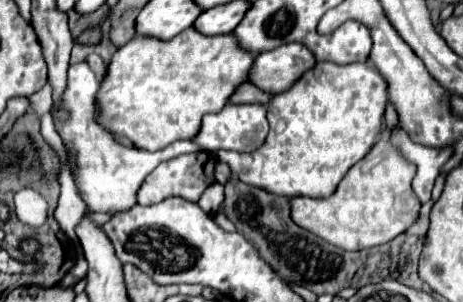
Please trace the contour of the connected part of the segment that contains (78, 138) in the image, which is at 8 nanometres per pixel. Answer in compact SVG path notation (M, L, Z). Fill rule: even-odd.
M77 63L69 67L69 87L65 91L65 105L69 111L69 119L63 121L57 131L63 135L63 141L77 153L77 175L75 185L81 193L81 199L91 211L103 213L111 211L113 215L125 211L137 203L137 189L145 181L145 177L163 161L169 161L183 153L199 153L203 151L193 139L191 141L175 141L161 151L143 151L133 145L121 145L115 135L99 127L97 115L99 107L95 103L95 93L99 91L99 81L89 65Z

